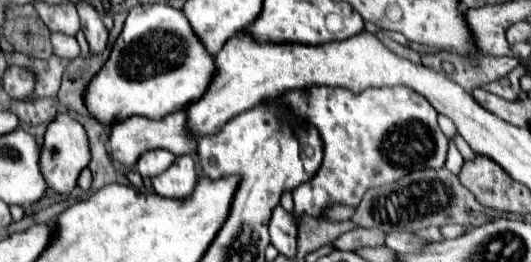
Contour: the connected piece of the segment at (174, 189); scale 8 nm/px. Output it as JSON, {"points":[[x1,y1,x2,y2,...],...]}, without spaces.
{"points":[[178,156,174,166,152,178,152,186,160,196,186,198,196,186,196,162,192,156]]}

